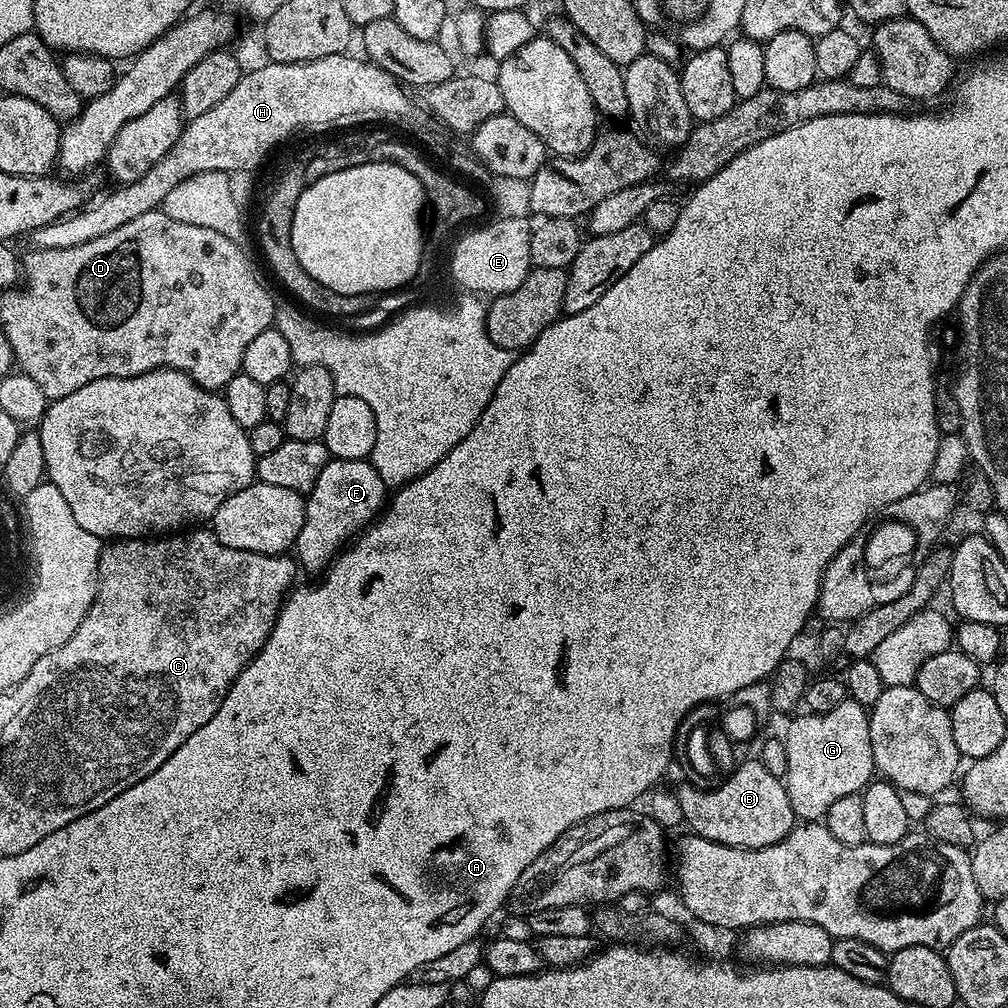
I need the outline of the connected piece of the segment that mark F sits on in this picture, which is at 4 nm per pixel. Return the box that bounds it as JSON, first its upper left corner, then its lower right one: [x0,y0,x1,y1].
[294,459,385,569]

